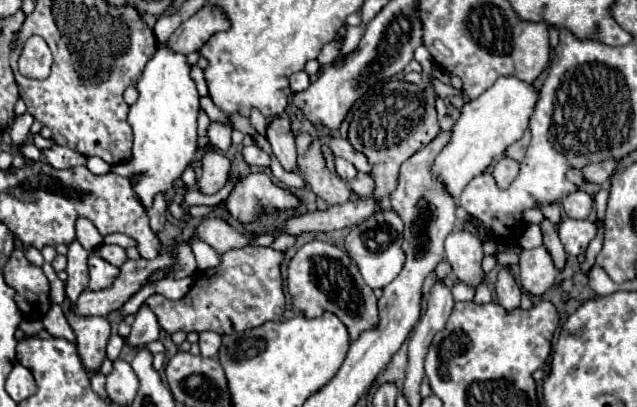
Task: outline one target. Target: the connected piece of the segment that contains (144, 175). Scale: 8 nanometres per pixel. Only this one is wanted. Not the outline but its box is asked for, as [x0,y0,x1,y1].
[112,44,200,206]

